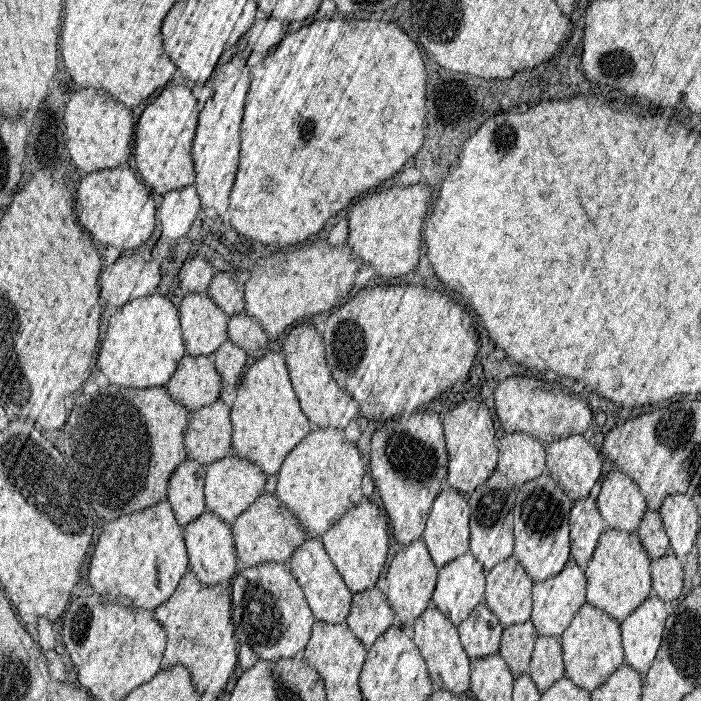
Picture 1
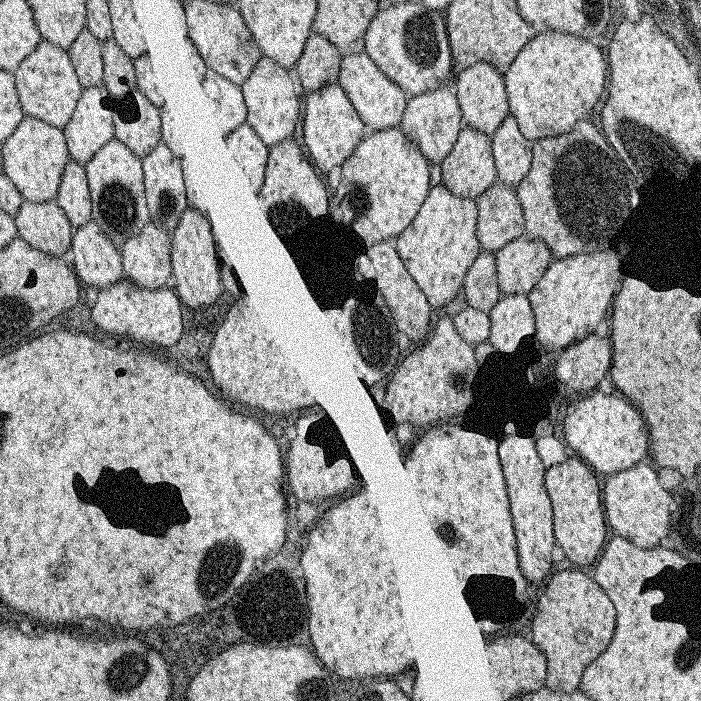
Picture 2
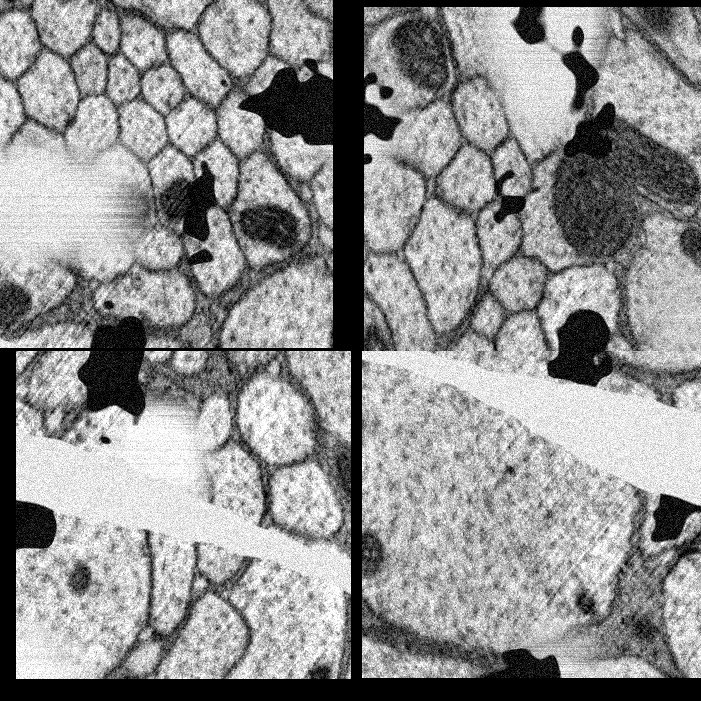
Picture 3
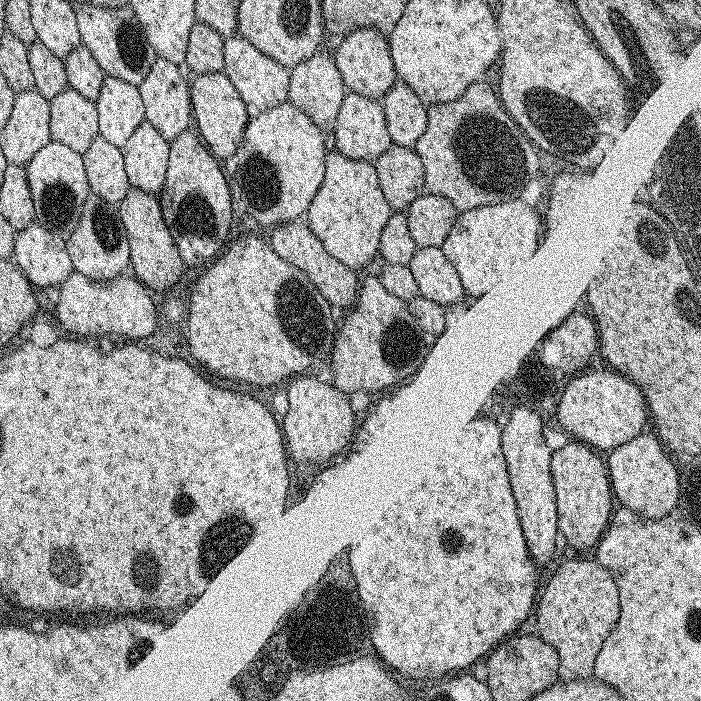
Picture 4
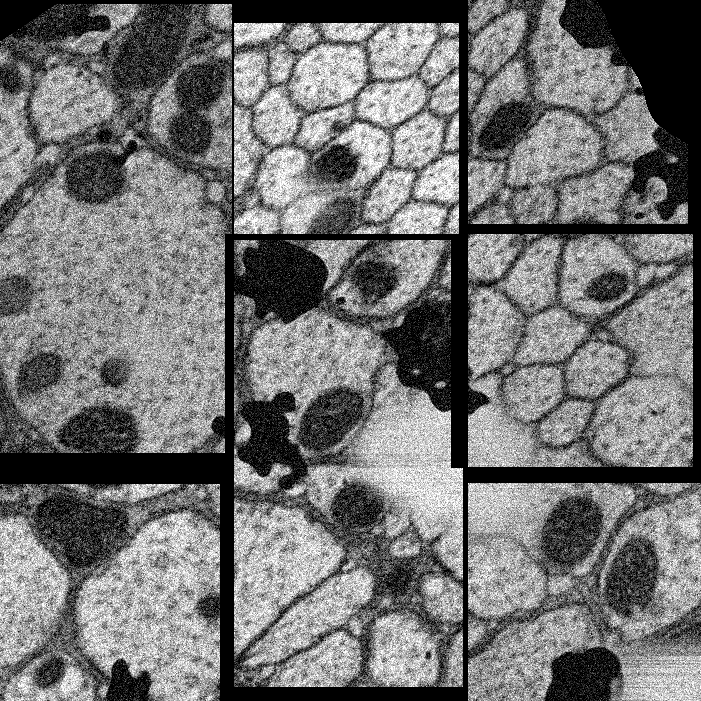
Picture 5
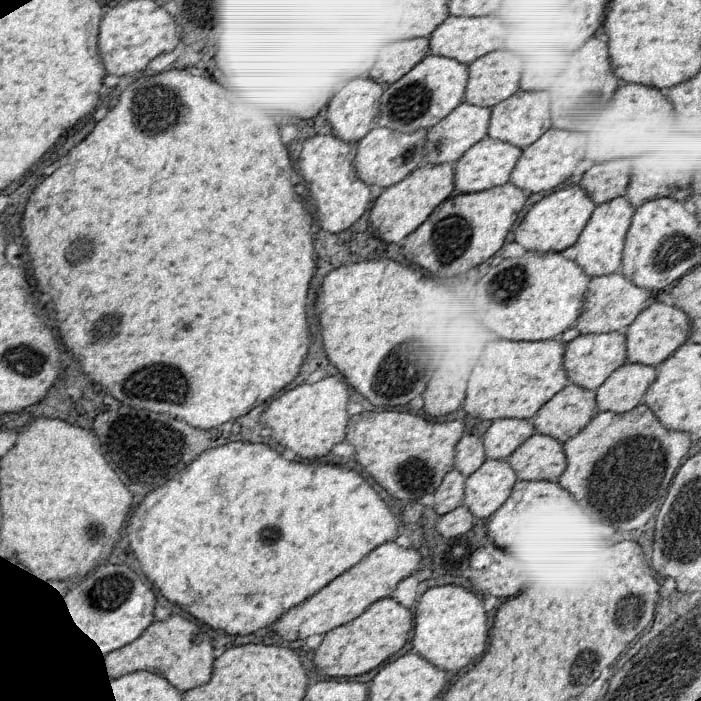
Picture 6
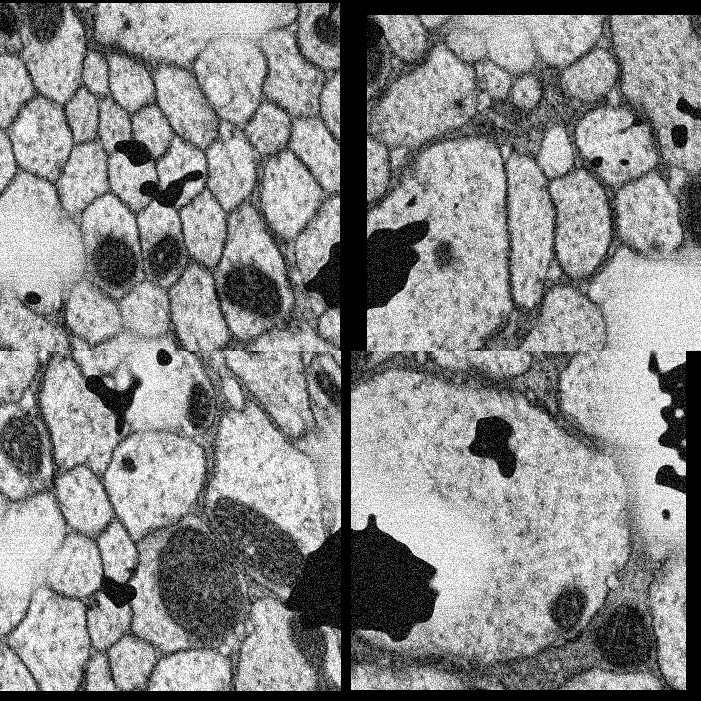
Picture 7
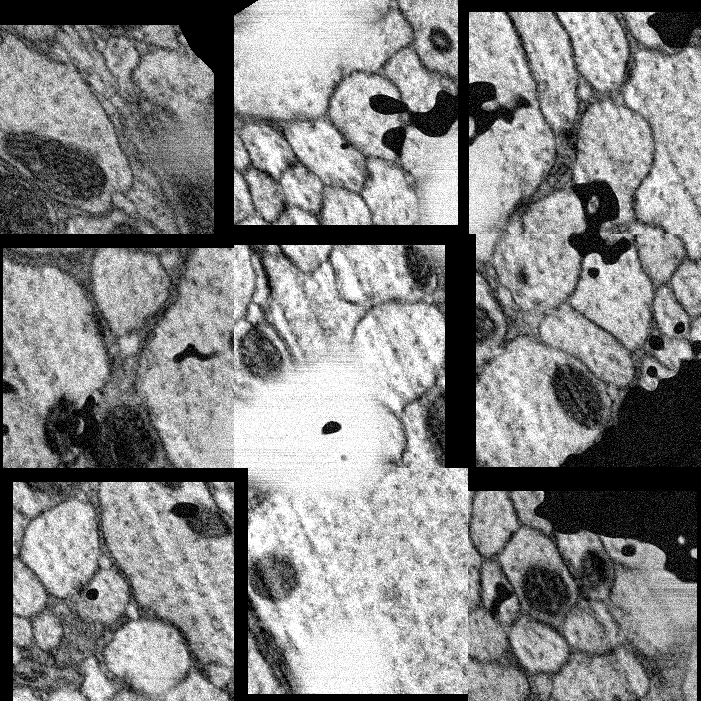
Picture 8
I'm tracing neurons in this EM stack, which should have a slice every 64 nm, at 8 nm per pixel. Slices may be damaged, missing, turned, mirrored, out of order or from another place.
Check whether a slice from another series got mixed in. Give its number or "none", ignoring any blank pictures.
none

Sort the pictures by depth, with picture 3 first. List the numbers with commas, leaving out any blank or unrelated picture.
3, 1, 7, 8, 2, 6, 4, 5

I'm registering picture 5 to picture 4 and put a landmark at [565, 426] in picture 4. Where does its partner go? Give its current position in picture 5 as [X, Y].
[368, 631]

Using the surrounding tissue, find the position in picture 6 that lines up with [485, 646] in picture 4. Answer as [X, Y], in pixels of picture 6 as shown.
[192, 605]

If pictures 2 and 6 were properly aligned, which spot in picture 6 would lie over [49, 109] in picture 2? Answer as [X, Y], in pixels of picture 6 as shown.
[454, 0]

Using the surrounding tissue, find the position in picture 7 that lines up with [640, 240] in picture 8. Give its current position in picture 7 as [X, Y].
[92, 595]

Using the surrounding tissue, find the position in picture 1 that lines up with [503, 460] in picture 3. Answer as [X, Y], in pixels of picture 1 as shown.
[571, 270]

